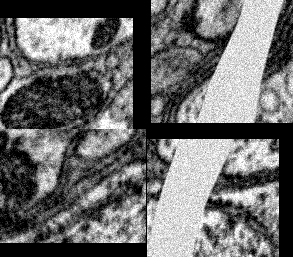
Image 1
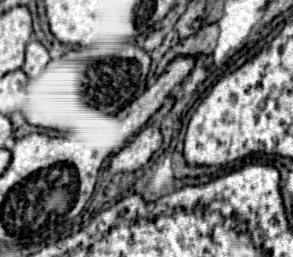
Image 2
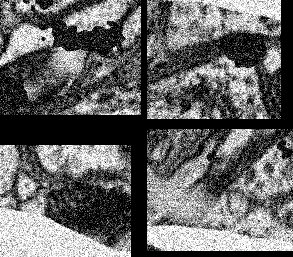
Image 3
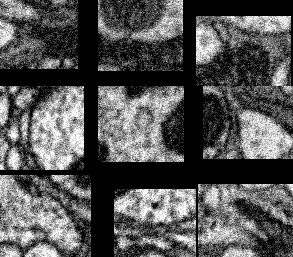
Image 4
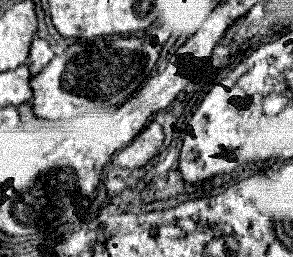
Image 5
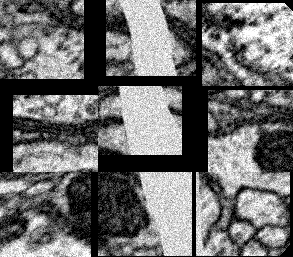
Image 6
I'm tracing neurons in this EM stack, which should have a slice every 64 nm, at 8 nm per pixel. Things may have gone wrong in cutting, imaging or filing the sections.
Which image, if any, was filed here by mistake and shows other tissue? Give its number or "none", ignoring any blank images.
4

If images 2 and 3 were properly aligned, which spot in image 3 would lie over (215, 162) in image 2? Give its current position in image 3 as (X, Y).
(198, 38)

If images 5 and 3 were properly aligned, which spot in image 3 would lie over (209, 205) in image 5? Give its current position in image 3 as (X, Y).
(192, 82)

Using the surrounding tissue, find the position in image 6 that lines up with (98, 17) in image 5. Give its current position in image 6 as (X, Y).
(59, 249)

